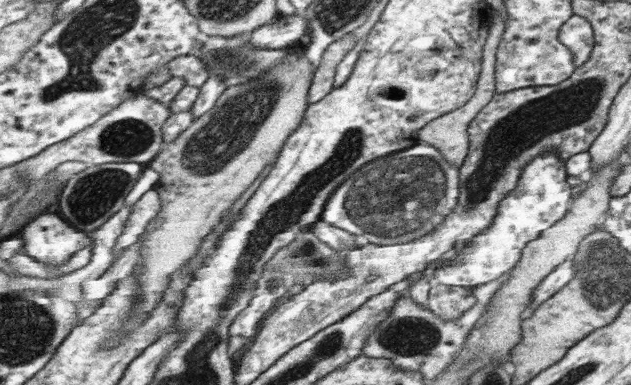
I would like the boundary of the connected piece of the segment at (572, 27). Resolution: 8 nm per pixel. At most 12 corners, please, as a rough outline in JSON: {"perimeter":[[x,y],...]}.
{"perimeter":[[580,16],[562,24],[558,40],[578,66],[594,48],[592,24]]}

